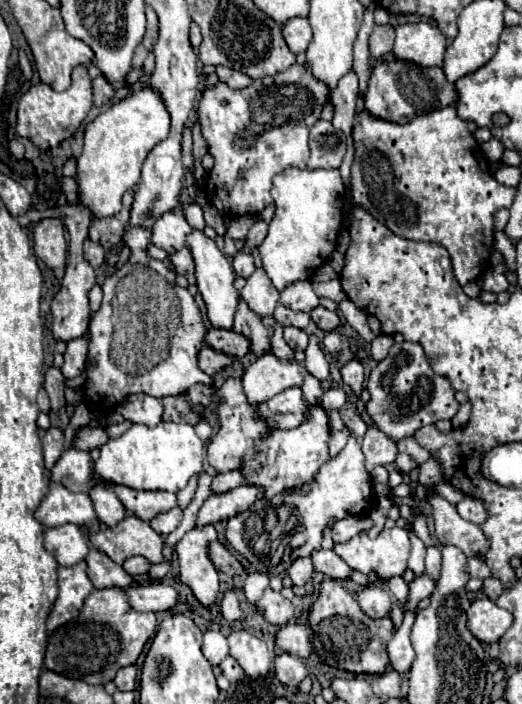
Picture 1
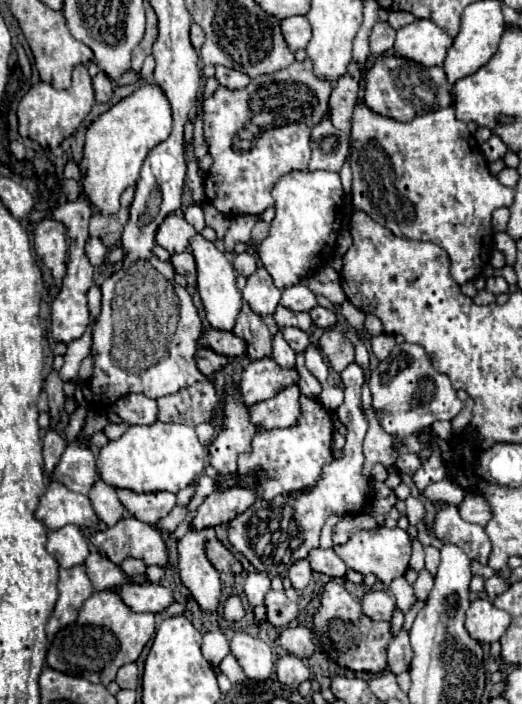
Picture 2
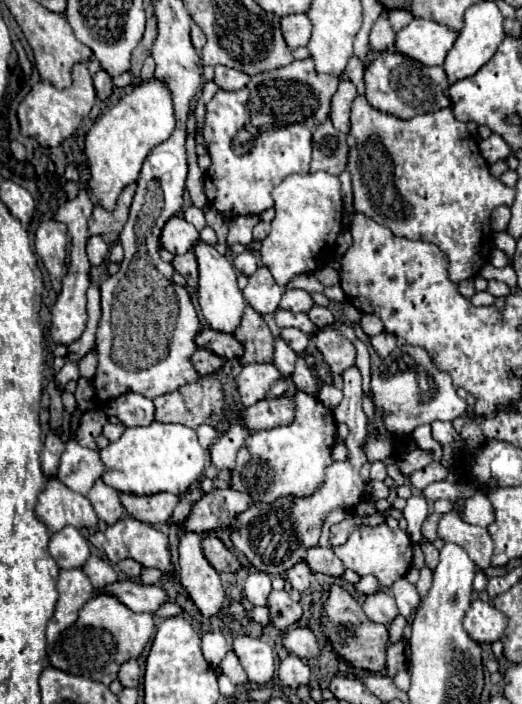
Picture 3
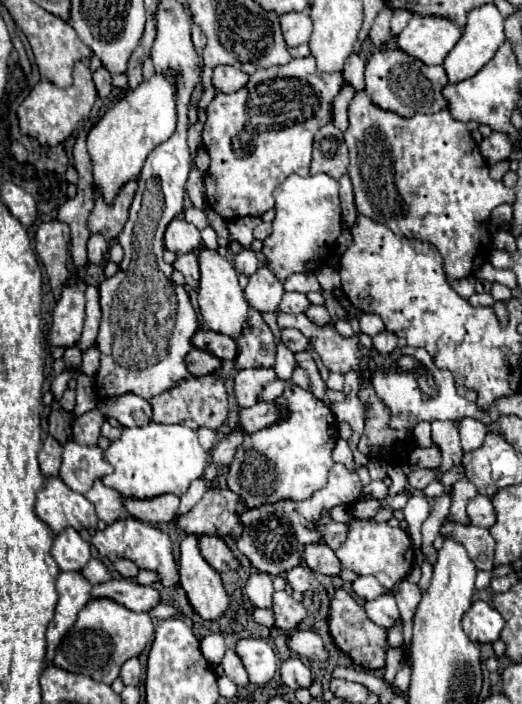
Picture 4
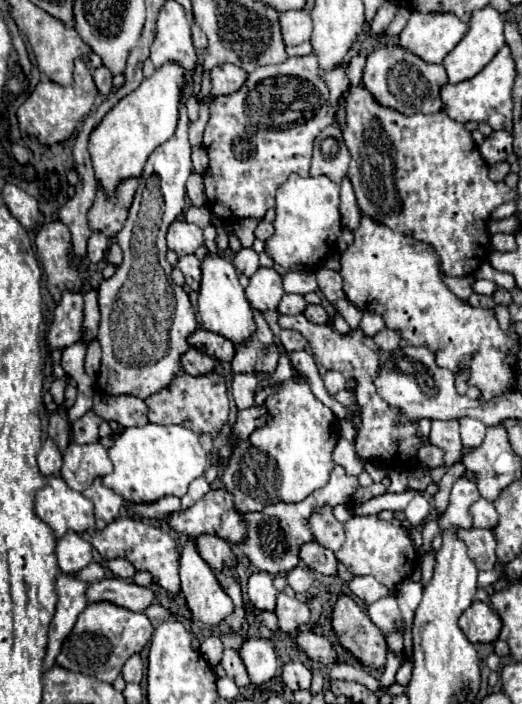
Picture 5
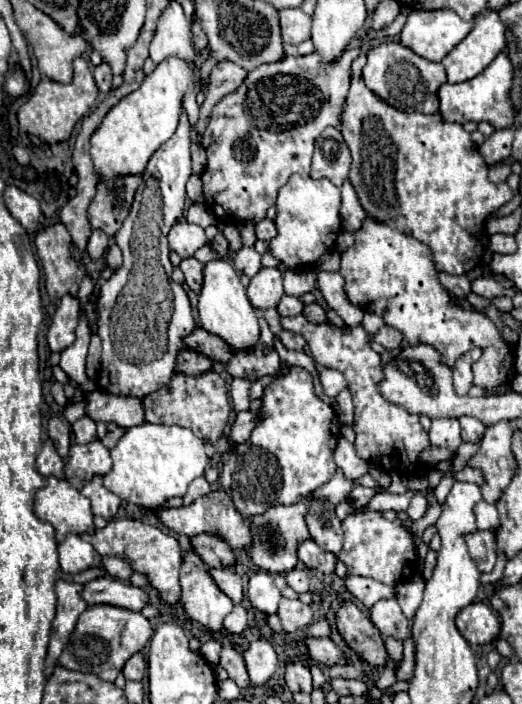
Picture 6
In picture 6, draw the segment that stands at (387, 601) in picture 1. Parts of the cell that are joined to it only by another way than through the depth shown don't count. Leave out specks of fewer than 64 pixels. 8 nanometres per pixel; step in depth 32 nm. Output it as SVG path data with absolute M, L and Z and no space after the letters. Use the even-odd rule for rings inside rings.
M394 598L378 600L370 608L370 620L378 626L378 630L382 632L384 638L396 636L396 638L404 640L406 636L410 636L410 622L402 614L402 610Z

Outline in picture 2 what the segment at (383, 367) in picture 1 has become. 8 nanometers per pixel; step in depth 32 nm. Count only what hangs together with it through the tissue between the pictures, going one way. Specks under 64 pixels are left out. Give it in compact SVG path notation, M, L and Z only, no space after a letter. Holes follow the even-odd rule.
M396 344L390 356L372 370L368 386L376 420L394 440L402 440L436 420L452 420L462 410L462 402L456 398L450 378L432 368L424 348L418 344Z

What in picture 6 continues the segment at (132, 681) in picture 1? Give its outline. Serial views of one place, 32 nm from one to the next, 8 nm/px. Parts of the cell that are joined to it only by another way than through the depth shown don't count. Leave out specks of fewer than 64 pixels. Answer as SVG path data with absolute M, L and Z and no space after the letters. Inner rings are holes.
M140 652L134 654L134 656L126 662L126 666L124 666L124 670L122 670L124 678L126 678L126 680L134 680L134 682L140 682L140 680L144 678L144 672L146 672L146 662L144 662L144 658L142 658Z

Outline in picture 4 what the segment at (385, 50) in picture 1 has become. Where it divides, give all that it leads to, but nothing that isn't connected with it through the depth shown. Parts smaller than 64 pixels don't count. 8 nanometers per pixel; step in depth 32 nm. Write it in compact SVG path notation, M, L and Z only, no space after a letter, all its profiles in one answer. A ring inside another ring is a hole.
M384 6L382 12L378 14L378 18L374 20L372 24L372 30L370 30L370 40L376 48L384 48L386 44L392 42L394 34L390 32L390 18L392 18L392 8Z

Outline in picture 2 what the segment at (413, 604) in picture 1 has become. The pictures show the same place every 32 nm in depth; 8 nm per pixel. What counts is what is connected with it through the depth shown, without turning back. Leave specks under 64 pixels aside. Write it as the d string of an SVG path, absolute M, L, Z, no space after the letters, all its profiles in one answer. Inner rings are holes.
M422 570L422 572L418 574L418 580L412 584L416 600L426 600L426 598L428 598L428 592L432 590L432 580L434 580L434 578L430 576L428 570Z

